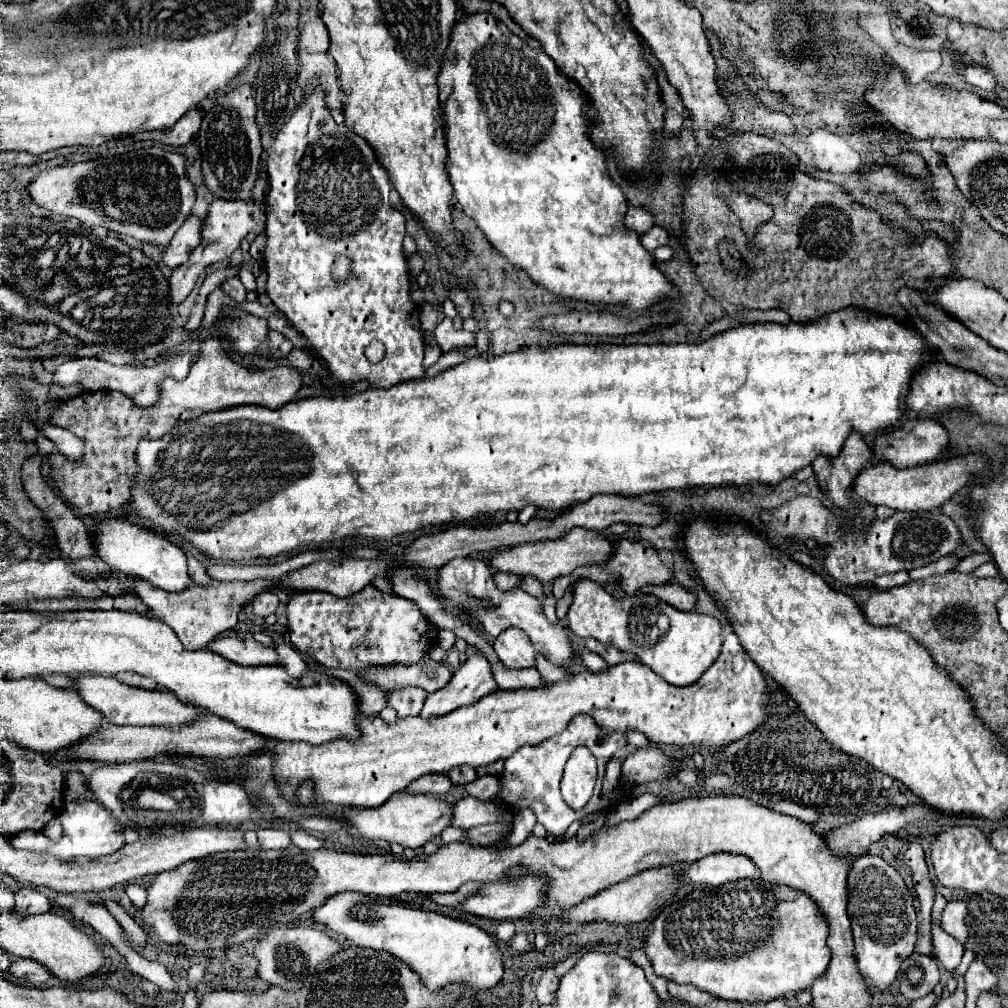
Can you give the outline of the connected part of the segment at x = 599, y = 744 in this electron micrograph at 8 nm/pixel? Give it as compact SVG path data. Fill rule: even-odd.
M576 715L568 727L558 733L556 737L544 741L542 745L536 745L536 747L530 747L530 745L524 745L520 751L516 751L510 759L506 759L506 767L504 767L504 773L502 773L502 789L500 793L496 795L498 801L516 801L516 805L522 809L522 807L528 807L536 813L536 819L538 823L542 823L546 827L548 833L552 835L562 835L566 833L566 829L578 821L580 817L584 817L589 813L606 811L610 809L612 805L616 805L620 793L622 793L622 787L618 785L618 791L610 791L606 797L602 797L601 790L602 781L604 781L606 772L606 763L608 759L620 749L624 747L628 741L626 741L626 735L624 733L610 733L606 737L602 737L600 733L600 727L596 725L596 721L590 717L590 715ZM578 745L584 745L590 749L590 753L596 757L598 766L598 776L593 795L589 803L582 809L582 811L574 811L566 805L566 801L562 799L560 795L560 779L562 779L562 771L564 771L564 765L570 757L570 753L578 747Z

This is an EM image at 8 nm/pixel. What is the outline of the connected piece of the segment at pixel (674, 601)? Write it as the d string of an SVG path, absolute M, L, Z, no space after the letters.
M666 583L666 585L660 585L660 587L648 585L648 587L642 587L642 589L640 589L640 593L650 593L650 595L656 595L656 591L658 591L658 597L660 597L662 601L666 601L666 603L670 603L670 605L674 605L676 609L682 609L682 611L694 609L696 599L698 599L696 593L684 589L684 587L676 585L676 583Z

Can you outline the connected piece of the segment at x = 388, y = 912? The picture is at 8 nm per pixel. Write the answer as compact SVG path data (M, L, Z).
M340 891L340 893L334 893L332 897L328 897L328 901L320 909L314 909L312 919L316 923L322 923L324 927L336 931L352 945L372 947L372 949L388 951L388 953L396 955L398 959L408 963L424 979L424 983L432 989L446 987L450 983L462 983L462 985L466 985L466 991L482 991L482 989L490 989L490 987L498 985L504 975L502 955L496 949L496 945L488 933L484 933L476 925L452 919L452 917L444 917L440 913L430 913L430 911L412 909L412 907L404 907L404 905L380 905L380 903L374 903L374 899L370 895L364 895L360 891Z

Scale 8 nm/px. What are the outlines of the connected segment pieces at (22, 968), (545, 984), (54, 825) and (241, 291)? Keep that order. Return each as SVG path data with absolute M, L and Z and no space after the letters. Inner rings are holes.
M16 959L12 965L10 965L10 973L14 977L20 977L20 979L26 979L30 981L34 987L40 987L44 985L52 975L48 973L48 969L32 959Z
M548 969L538 987L536 987L536 997L538 997L538 1003L540 1005L546 1005L546 1003L554 1003L554 997L556 997L556 989L558 989L558 977L554 975L552 969Z
M58 818L52 819L42 830L44 835L48 836L53 841L58 841L62 837L62 825Z
M232 277L232 279L224 281L220 287L222 287L226 293L230 293L238 303L242 303L242 301L246 299L246 289L244 289L244 285L240 283L238 277Z

